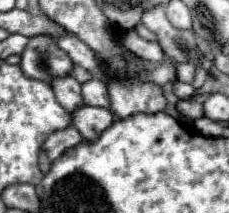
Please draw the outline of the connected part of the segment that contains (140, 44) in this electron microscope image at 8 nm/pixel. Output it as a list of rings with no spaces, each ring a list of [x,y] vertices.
[[[134,29],[124,33],[124,45],[128,47],[128,51],[138,55],[140,59],[146,59],[146,61],[152,61],[152,63],[160,63],[164,59],[162,47],[158,43],[142,39]]]

